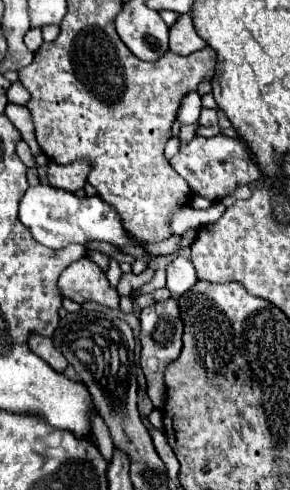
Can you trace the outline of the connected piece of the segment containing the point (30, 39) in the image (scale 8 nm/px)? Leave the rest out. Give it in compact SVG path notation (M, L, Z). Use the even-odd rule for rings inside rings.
M31 28L31 32L25 34L25 44L33 52L39 50L39 46L43 44L43 40L41 40L41 28Z

